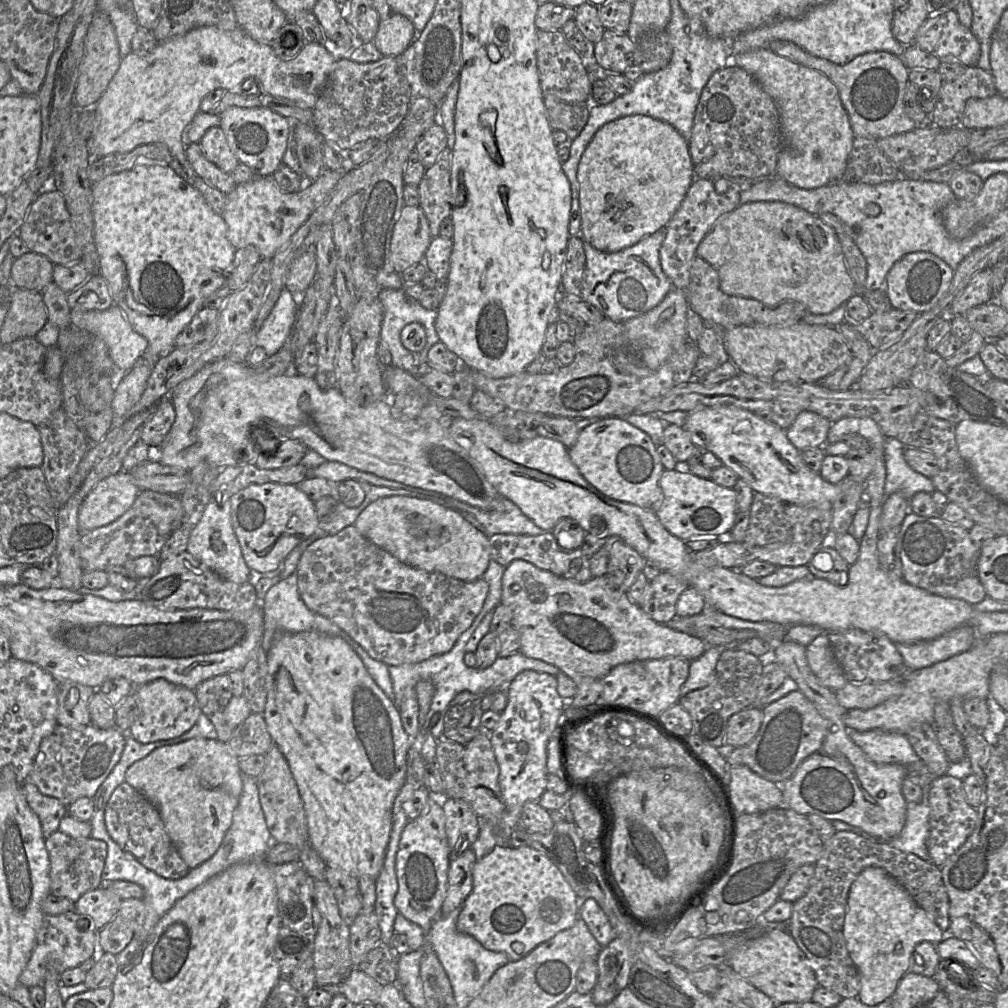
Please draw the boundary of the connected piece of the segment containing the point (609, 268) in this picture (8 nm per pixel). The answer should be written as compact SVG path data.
M662 228L618 252L603 252L583 241L586 266L580 298L614 322L625 322L653 309L672 287L660 264L659 251L664 238L665 228Z

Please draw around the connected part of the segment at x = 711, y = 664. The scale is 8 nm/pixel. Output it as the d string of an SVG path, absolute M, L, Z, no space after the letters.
M736 640L731 643L724 644L724 645L718 645L718 646L708 645L705 652L700 657L694 660L691 660L690 665L689 665L688 677L680 689L680 697L687 694L690 691L701 689L709 685L715 677L715 668L716 668L716 664L717 664L720 654L725 649L744 651L742 649L738 649L739 643L740 641Z

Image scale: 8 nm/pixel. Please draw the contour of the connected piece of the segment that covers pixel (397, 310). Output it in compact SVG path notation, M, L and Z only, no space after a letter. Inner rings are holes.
M382 289L379 301L383 308L379 343L389 350L393 366L415 376L415 354L403 346L401 331L410 323L419 323L424 327L430 344L437 310L425 309L419 301L409 299L402 290Z

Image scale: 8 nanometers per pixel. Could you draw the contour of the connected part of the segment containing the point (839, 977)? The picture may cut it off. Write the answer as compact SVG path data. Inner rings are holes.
M836 831L826 843L815 874L806 894L793 903L787 930L806 955L819 986L839 994L842 998L856 998L860 991L860 976L847 951L843 926L850 887L857 876L868 867L884 869L928 914L946 931L950 925L949 899L940 868L915 854L902 852L889 842L874 840L868 835Z

